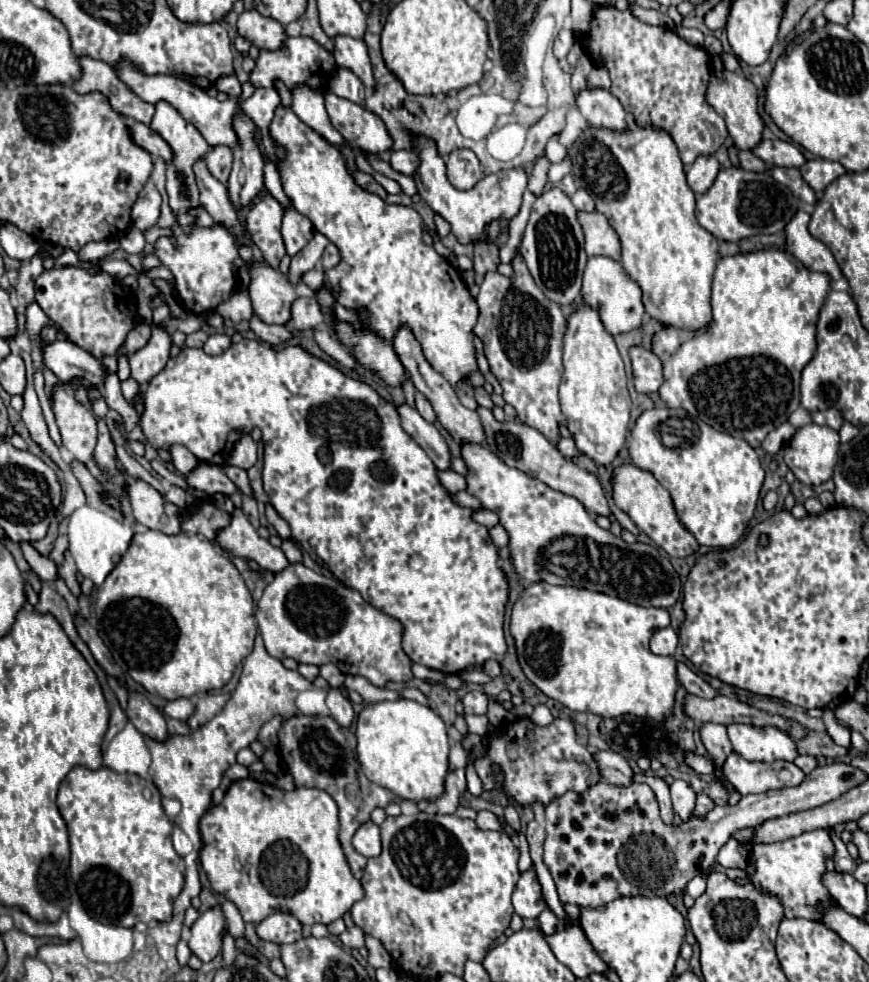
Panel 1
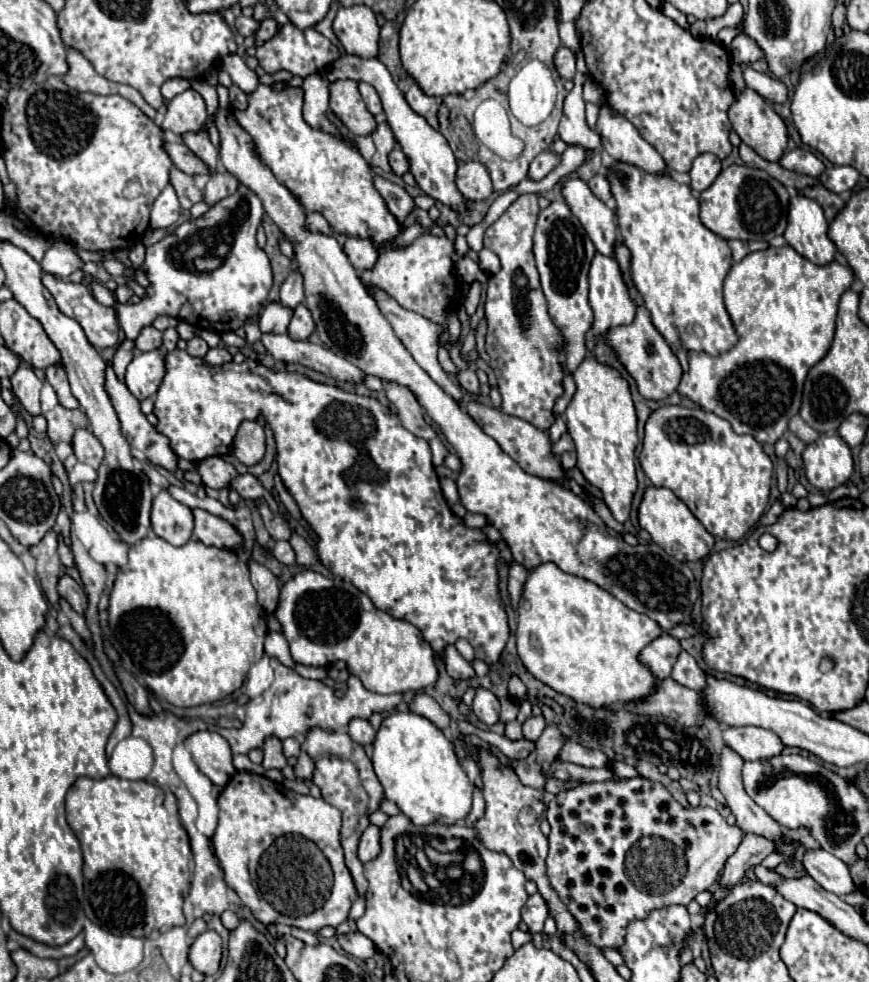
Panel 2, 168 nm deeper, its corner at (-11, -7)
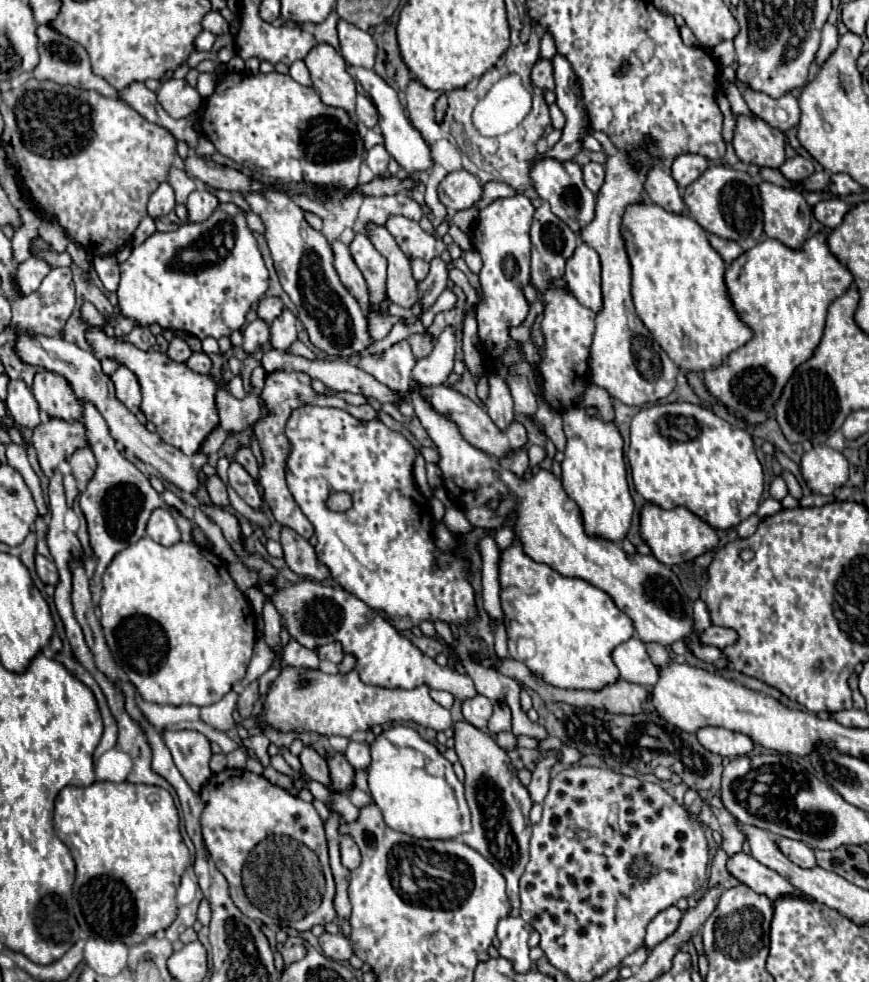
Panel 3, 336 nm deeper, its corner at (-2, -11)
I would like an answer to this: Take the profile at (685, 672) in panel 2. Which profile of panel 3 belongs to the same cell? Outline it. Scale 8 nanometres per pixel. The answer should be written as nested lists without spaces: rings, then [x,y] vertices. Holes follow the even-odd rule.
[[[652,642],[652,644],[646,644],[646,648],[648,648],[648,654],[650,654],[652,662],[654,662],[658,668],[666,668],[666,666],[672,664],[672,658],[670,658],[670,652],[668,652],[666,646]]]

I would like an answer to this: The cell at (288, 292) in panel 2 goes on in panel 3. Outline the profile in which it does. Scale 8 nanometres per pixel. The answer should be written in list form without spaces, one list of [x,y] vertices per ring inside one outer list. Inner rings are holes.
[[[266,296],[258,302],[258,318],[262,318],[264,322],[272,324],[284,310],[284,302],[278,296]]]

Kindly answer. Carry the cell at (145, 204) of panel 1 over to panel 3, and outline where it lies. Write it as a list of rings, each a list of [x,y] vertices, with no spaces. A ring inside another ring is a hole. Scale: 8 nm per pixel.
[[[168,182],[160,184],[158,190],[150,196],[150,202],[148,202],[148,216],[152,220],[156,218],[162,218],[166,214],[170,214],[174,210],[176,202],[174,202],[174,190],[170,188]]]

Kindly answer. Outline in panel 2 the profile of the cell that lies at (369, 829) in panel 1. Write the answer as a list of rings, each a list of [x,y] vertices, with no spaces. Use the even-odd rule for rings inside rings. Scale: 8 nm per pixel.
[[[369,824],[365,828],[365,832],[359,838],[359,848],[357,848],[357,856],[361,862],[369,862],[373,858],[377,858],[381,846],[379,846],[379,828]]]

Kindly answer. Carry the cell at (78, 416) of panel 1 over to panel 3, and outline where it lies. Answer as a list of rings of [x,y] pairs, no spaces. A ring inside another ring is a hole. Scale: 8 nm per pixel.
[[[88,446],[84,448],[78,448],[70,458],[68,458],[76,478],[88,482],[92,476],[94,476],[94,470],[96,470],[96,458],[92,454],[92,450]]]

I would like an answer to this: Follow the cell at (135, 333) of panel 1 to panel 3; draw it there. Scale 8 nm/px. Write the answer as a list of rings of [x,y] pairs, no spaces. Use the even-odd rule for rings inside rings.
[[[136,326],[136,328],[126,336],[126,340],[128,340],[132,346],[136,346],[136,348],[140,348],[140,350],[144,350],[144,352],[154,346],[154,336],[152,336],[152,332],[150,332],[148,328],[142,328],[142,326]]]

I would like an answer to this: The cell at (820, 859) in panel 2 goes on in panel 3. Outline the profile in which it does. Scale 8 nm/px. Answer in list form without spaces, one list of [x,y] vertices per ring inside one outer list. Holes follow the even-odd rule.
[[[780,838],[778,844],[780,844],[780,850],[788,856],[788,860],[792,860],[796,866],[800,866],[800,868],[816,868],[818,866],[814,850],[810,846],[806,846],[804,842]]]

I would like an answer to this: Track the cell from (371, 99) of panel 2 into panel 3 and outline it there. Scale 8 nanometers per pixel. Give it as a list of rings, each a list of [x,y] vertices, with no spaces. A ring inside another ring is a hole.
[[[358,94],[358,98],[356,98],[356,118],[362,124],[366,124],[368,128],[374,128],[378,124],[378,112],[376,112],[372,100],[364,94]]]

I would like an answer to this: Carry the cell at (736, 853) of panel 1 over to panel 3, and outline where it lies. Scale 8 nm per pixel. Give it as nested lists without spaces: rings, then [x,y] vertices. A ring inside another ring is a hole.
[[[740,852],[740,854],[730,856],[728,870],[742,884],[746,884],[748,888],[752,888],[758,894],[768,896],[770,900],[778,900],[780,896],[804,896],[804,892],[796,892],[796,888],[792,888],[792,884],[788,884],[788,880],[784,880],[784,876],[780,876],[778,872],[760,864],[750,854]]]

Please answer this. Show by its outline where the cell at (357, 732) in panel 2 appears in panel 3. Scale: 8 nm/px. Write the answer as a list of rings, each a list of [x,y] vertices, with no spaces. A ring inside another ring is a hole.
[[[350,740],[348,748],[346,748],[346,758],[348,762],[352,764],[354,770],[366,770],[370,766],[370,750],[368,750],[368,744],[366,742],[356,742],[356,740]]]

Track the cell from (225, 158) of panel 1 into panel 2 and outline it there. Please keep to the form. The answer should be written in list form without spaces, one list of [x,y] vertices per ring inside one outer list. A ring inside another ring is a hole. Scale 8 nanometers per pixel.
[[[213,172],[209,176],[209,182],[207,182],[205,190],[203,190],[205,202],[209,206],[213,206],[213,204],[221,202],[223,198],[231,196],[233,192],[237,192],[237,186],[239,186],[237,178],[235,176],[229,176],[229,172]]]

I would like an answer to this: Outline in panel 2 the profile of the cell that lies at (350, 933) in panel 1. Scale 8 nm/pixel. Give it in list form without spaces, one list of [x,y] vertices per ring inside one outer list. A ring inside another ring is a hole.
[[[361,932],[339,934],[337,940],[339,940],[341,948],[343,948],[347,954],[355,956],[355,958],[363,958],[363,960],[367,960],[367,958],[371,958],[371,956],[375,954],[373,942],[371,942],[367,936],[363,936]]]

